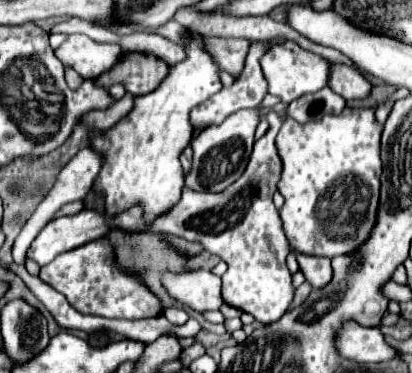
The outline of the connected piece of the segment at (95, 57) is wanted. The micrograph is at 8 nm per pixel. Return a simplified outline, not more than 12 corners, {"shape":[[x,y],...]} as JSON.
{"shape":[[69,35],[55,49],[61,63],[83,79],[111,69],[118,44]]}

